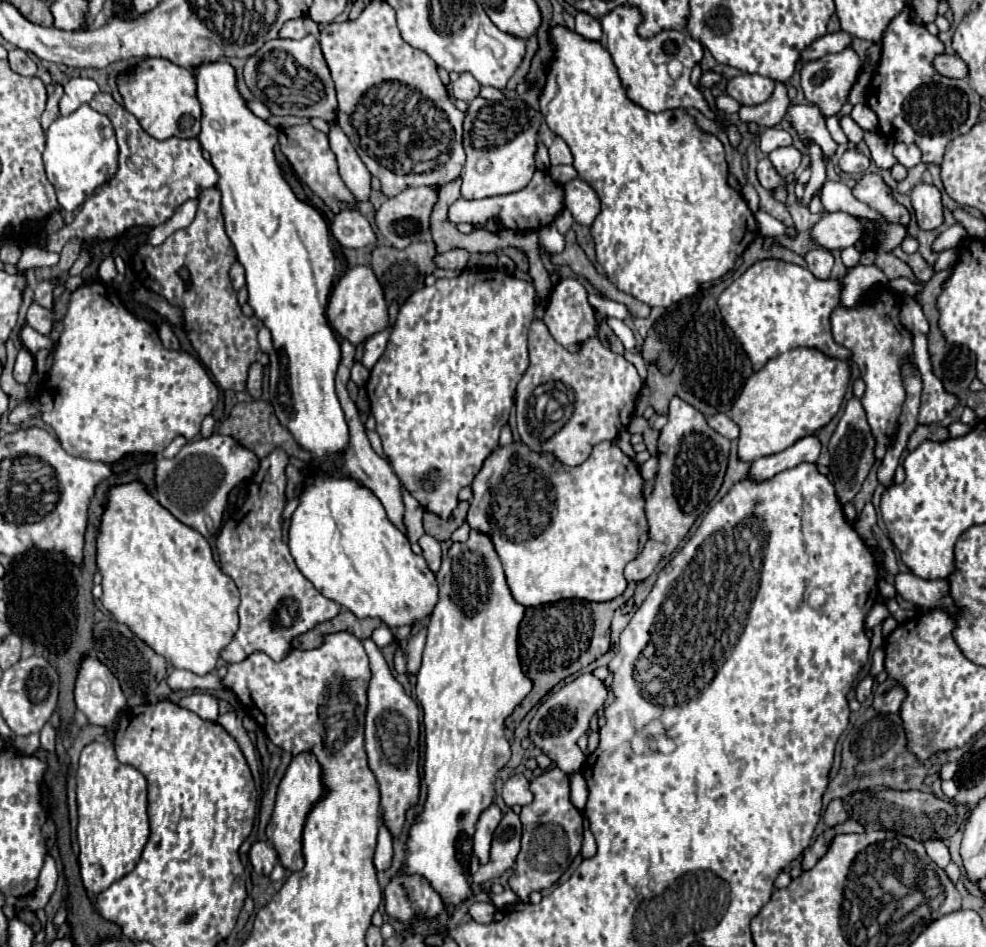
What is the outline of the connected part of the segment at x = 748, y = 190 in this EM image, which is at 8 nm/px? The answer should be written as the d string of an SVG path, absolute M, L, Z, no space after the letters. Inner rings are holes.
M743 184L743 198L745 198L745 202L749 204L749 208L751 208L751 212L753 214L757 214L757 210L759 210L759 198L757 198L757 192L755 192L755 188L751 186L751 184Z

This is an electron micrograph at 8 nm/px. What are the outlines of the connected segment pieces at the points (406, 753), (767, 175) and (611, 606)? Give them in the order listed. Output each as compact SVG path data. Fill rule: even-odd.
M369 638L363 640L363 646L371 662L371 682L367 688L365 712L365 752L381 792L383 822L389 826L391 834L399 834L405 820L405 810L415 804L419 796L419 706L393 678L375 642Z
M761 158L759 160L759 166L757 166L757 178L761 182L761 186L765 186L767 190L773 190L777 186L785 186L785 182L779 182L779 174L775 172L773 164L767 160L767 158Z
M629 582L627 590L609 602L585 602L585 600L559 600L553 604L541 604L527 608L519 626L519 656L525 666L527 676L533 682L533 690L515 708L515 712L505 720L509 730L515 730L525 714L561 680L569 674L583 670L587 664L595 662L609 650L609 624L613 612L623 606L635 592L635 582Z

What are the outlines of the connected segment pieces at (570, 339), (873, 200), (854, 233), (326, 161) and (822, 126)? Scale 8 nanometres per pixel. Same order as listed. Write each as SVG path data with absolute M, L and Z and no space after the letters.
M561 280L551 296L549 296L549 304L543 316L543 322L547 324L551 336L563 344L567 350L577 350L579 342L597 336L597 320L595 320L595 310L591 308L591 304L587 302L587 290L581 288L581 284L577 284L577 280Z
M869 172L869 174L861 176L859 182L851 188L851 192L859 202L863 202L869 208L873 208L875 212L879 212L887 222L909 228L909 222L911 222L909 210L893 198L891 188L883 182L883 178L879 174Z
M845 212L823 214L821 220L811 228L811 240L827 250L843 250L855 246L861 234L863 228L859 218Z
M311 124L289 126L289 128L279 130L279 146L281 146L281 152L287 156L287 160L291 162L293 170L297 172L299 180L305 182L331 208L333 214L339 214L343 210L357 210L359 202L351 194L351 190L347 190L345 182L339 176L337 160L335 160L335 154L331 152L331 148L329 148L327 134L315 130Z
M815 104L789 106L785 120L791 124L793 130L797 130L797 134L805 146L809 146L809 142L819 144L825 160L835 154L837 142L831 138L829 130L827 130L827 124L825 124L827 118L821 114L821 110Z

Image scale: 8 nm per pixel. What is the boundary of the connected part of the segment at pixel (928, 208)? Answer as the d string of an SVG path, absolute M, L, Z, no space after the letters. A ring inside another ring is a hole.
M919 182L911 190L911 204L917 216L917 224L923 230L933 230L943 224L943 208L941 208L941 192L937 186Z

